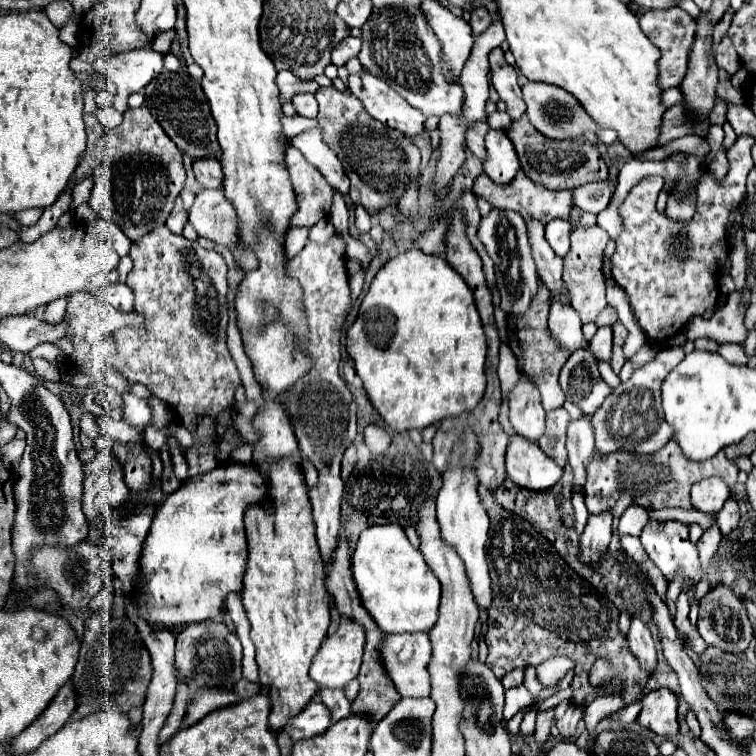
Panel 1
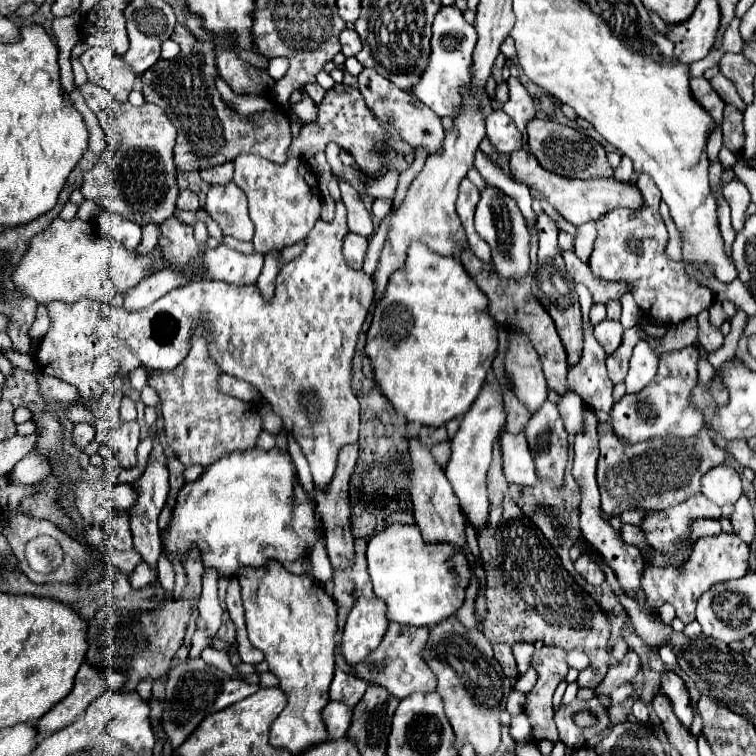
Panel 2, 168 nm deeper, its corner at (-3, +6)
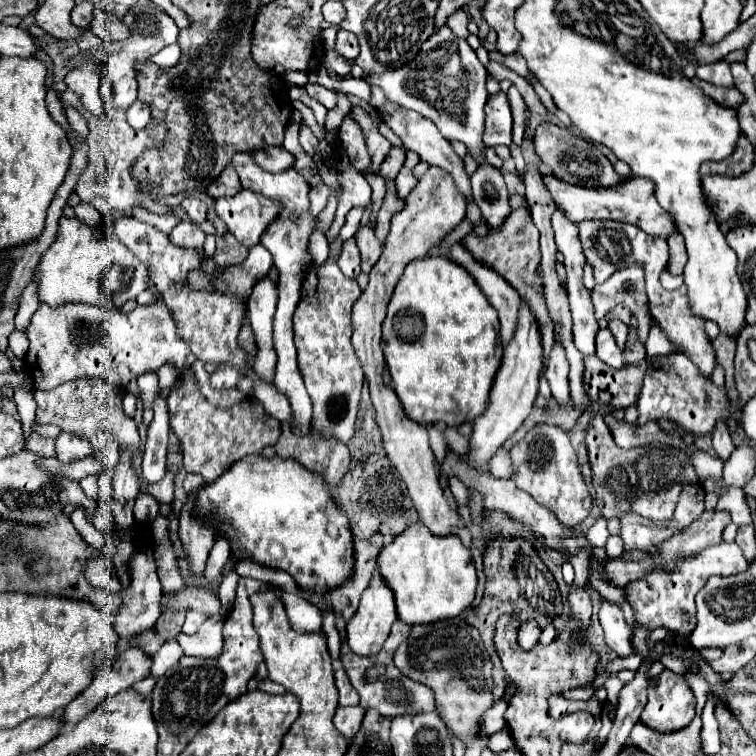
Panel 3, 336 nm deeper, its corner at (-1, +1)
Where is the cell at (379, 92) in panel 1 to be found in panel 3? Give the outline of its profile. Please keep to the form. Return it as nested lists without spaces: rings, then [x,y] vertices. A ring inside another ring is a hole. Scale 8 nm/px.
[[[371,86],[371,98],[369,98],[369,106],[373,108],[375,116],[385,122],[405,144],[407,150],[413,150],[419,154],[419,158],[423,162],[427,162],[429,166],[439,166],[443,170],[447,170],[449,174],[453,174],[453,178],[457,178],[457,188],[465,194],[465,198],[471,196],[471,184],[469,184],[469,178],[465,174],[465,166],[463,166],[463,160],[453,152],[451,144],[447,138],[441,136],[441,132],[437,130],[437,126],[433,122],[429,122],[429,118],[413,112],[413,110],[405,110],[401,106],[397,106],[395,102],[389,102],[385,98],[385,92],[383,90],[377,90],[377,86]]]

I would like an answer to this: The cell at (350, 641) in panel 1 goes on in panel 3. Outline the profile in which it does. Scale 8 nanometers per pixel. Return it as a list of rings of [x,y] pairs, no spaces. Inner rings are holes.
[[[373,572],[369,588],[361,594],[361,602],[359,602],[357,612],[347,622],[347,644],[349,644],[349,648],[359,656],[377,654],[381,650],[381,646],[385,644],[385,638],[389,636],[391,626],[393,626],[395,620],[397,620],[397,612],[395,612],[393,592],[385,586],[379,572]]]

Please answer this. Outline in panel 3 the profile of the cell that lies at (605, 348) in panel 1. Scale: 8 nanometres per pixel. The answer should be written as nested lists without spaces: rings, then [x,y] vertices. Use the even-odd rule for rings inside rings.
[[[607,328],[599,330],[599,334],[597,334],[597,356],[605,364],[609,364],[613,368],[623,368],[623,364],[625,364],[623,354],[621,354],[621,348],[617,346],[613,334]]]

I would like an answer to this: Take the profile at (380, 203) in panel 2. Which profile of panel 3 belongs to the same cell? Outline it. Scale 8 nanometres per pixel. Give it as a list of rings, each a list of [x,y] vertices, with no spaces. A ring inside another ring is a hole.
[[[401,168],[401,172],[397,174],[397,178],[395,178],[395,188],[397,188],[397,198],[399,200],[403,200],[413,188],[415,188],[415,184],[417,184],[417,180],[415,180],[415,176],[413,176],[413,172],[411,170],[407,170],[407,168]]]

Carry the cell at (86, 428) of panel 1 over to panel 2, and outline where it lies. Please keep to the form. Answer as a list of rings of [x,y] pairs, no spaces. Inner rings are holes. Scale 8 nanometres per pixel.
[[[77,423],[71,431],[71,439],[73,439],[75,447],[79,447],[79,449],[85,449],[85,445],[89,445],[93,441],[93,437],[95,437],[95,431],[89,423]]]

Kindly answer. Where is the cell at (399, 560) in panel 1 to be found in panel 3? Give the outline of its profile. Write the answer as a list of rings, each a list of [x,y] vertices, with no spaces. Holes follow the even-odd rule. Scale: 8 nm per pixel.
[[[421,522],[407,526],[403,534],[399,534],[391,544],[387,544],[377,556],[377,568],[385,584],[391,588],[397,606],[397,618],[409,626],[429,624],[445,618],[459,616],[473,600],[477,590],[477,572],[471,560],[471,552],[461,544],[457,536],[433,536]]]

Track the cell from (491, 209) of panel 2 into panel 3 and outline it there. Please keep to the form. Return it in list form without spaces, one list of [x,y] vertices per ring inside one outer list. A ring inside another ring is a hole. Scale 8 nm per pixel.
[[[479,166],[471,176],[473,200],[483,212],[483,218],[491,230],[499,230],[505,218],[511,214],[509,192],[501,172],[493,166]]]

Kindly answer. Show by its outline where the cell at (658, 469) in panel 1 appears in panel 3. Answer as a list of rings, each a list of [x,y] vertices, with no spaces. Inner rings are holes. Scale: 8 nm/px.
[[[595,414],[591,418],[585,442],[593,470],[597,506],[603,518],[607,520],[619,518],[621,514],[627,512],[635,512],[653,522],[665,522],[673,516],[673,510],[677,506],[685,482],[699,482],[699,474],[691,464],[689,452],[661,442],[651,442],[647,446],[621,450],[613,442],[613,436],[609,434],[609,428],[603,422],[601,414]]]

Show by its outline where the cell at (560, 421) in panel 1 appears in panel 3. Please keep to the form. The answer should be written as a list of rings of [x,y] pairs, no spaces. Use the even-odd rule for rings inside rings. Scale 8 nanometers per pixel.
[[[545,424],[533,426],[525,434],[525,438],[511,448],[511,460],[515,468],[513,474],[515,484],[521,490],[529,492],[539,504],[553,510],[561,524],[577,526],[589,516],[591,496],[577,468],[577,456],[569,444],[569,436],[565,430],[561,430],[559,426],[545,426]]]

